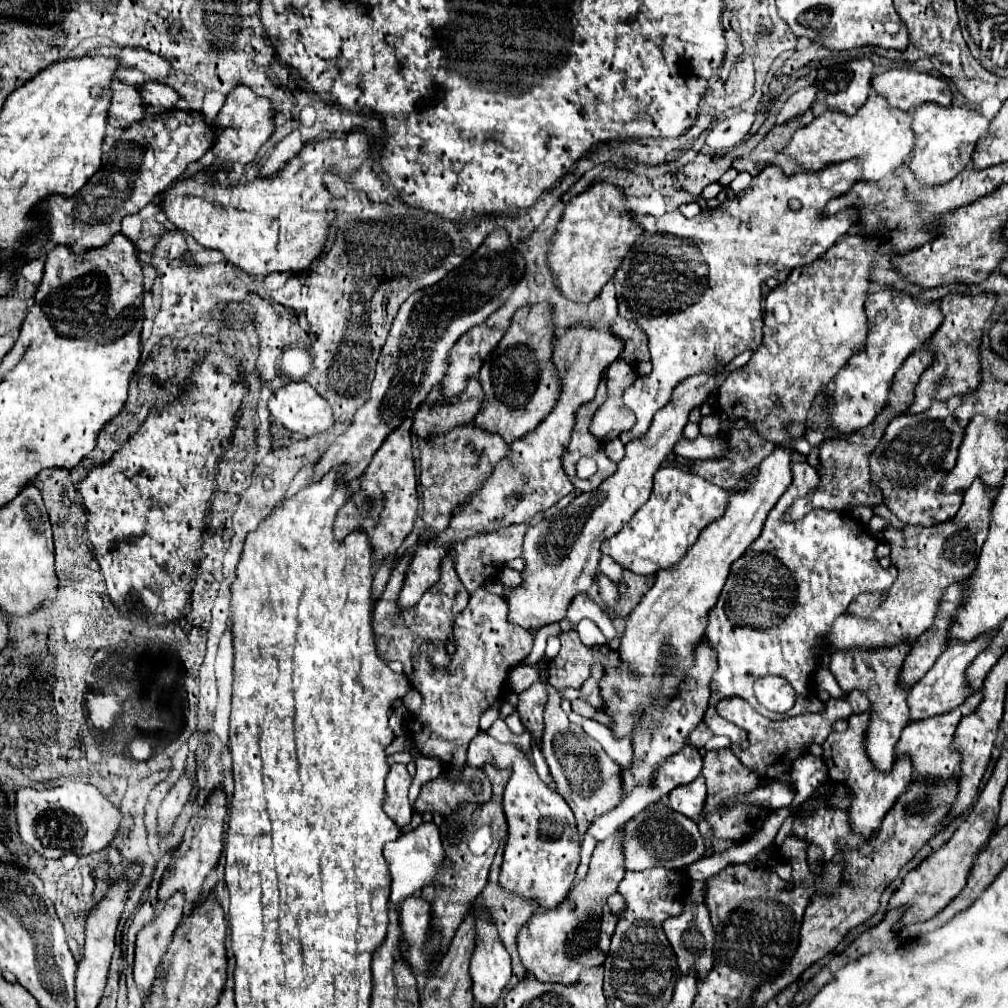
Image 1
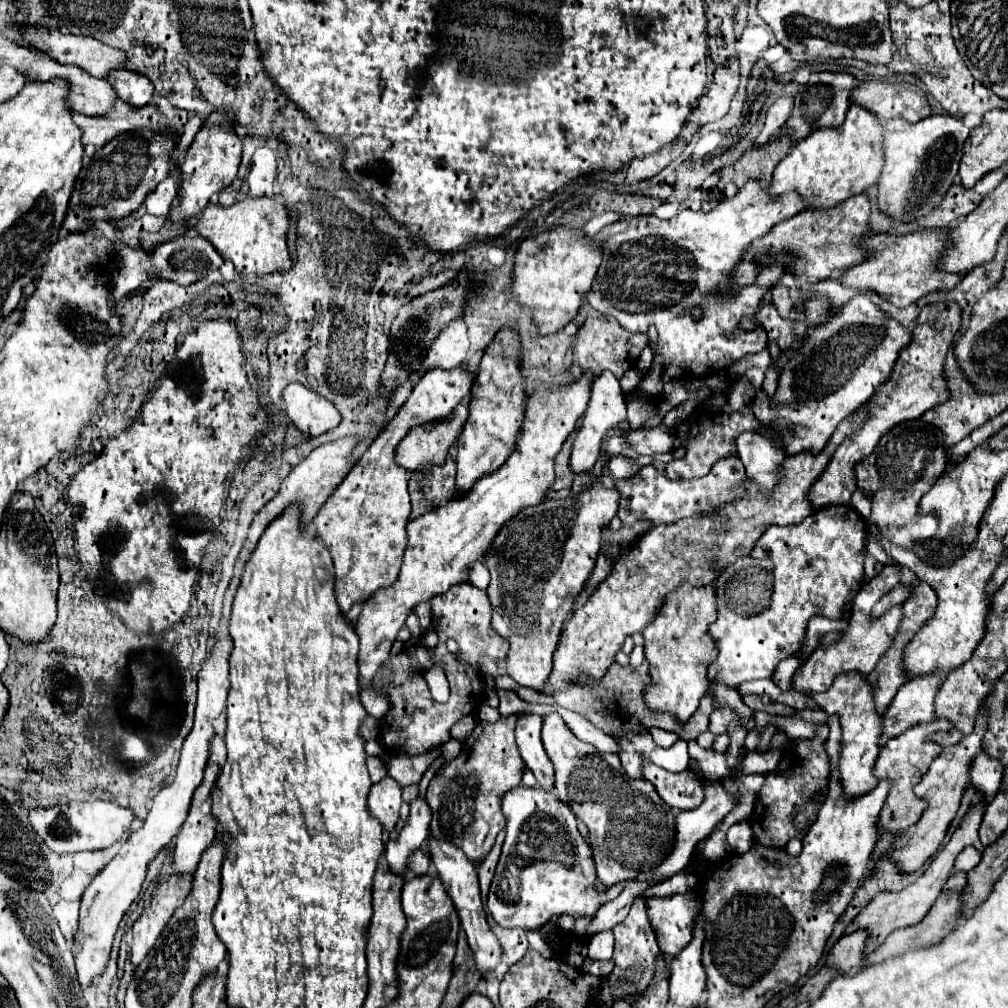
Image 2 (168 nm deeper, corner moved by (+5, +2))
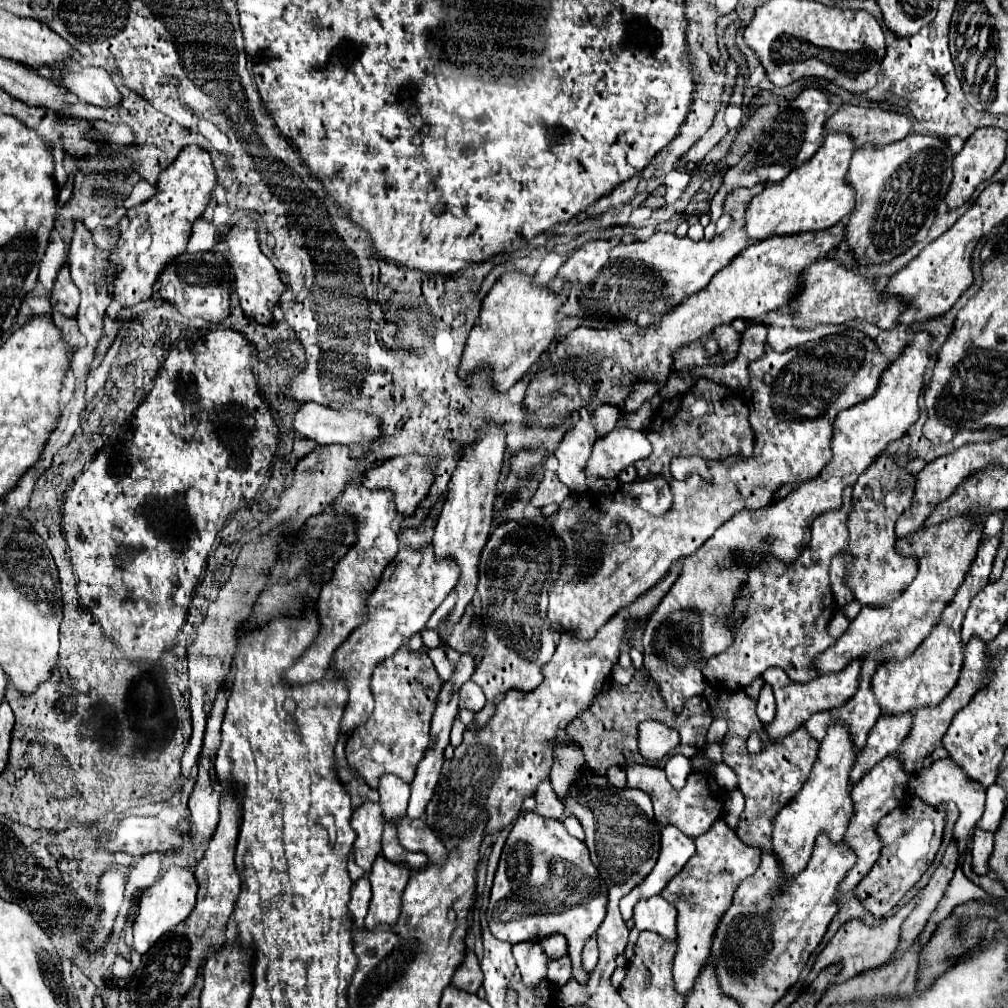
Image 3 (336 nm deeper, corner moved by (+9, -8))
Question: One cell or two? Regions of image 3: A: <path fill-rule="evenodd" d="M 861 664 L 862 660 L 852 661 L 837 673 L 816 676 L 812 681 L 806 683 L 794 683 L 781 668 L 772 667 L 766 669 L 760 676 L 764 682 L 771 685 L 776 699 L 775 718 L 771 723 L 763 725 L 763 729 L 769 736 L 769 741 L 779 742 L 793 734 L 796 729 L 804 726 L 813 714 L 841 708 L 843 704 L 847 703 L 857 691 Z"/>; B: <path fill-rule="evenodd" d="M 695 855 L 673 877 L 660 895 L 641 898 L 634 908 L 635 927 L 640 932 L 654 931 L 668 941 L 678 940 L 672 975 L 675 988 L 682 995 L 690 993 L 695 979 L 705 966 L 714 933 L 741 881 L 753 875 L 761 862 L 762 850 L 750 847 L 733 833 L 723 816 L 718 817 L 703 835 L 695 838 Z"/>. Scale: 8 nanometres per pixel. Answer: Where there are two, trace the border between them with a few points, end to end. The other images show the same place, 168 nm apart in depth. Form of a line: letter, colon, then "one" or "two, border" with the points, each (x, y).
A: one
B: two, border (660, 896), (667, 900), (676, 911), (675, 926), (677, 938)

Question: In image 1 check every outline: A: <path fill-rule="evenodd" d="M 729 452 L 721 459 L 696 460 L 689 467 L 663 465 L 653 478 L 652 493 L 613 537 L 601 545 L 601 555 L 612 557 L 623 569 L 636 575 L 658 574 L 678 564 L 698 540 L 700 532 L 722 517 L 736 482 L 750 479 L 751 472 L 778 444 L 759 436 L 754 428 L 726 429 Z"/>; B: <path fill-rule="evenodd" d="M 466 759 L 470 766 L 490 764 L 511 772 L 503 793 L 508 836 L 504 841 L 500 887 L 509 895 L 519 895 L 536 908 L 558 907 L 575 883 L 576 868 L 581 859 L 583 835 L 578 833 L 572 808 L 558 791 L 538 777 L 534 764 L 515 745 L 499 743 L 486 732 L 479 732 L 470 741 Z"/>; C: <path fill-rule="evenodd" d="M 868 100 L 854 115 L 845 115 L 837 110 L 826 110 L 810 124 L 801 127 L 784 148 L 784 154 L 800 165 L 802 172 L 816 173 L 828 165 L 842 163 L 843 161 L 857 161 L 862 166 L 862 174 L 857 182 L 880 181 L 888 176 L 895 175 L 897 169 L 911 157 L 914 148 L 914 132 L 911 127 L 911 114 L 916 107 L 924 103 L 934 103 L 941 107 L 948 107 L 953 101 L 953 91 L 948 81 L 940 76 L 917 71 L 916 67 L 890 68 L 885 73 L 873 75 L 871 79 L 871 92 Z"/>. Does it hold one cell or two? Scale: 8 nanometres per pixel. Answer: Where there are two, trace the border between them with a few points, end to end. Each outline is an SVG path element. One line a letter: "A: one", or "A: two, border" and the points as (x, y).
A: two, border (688, 467), (692, 473), (696, 473), (709, 482), (731, 490)
B: one
C: two, border (871, 91), (880, 94), (892, 106), (911, 113)

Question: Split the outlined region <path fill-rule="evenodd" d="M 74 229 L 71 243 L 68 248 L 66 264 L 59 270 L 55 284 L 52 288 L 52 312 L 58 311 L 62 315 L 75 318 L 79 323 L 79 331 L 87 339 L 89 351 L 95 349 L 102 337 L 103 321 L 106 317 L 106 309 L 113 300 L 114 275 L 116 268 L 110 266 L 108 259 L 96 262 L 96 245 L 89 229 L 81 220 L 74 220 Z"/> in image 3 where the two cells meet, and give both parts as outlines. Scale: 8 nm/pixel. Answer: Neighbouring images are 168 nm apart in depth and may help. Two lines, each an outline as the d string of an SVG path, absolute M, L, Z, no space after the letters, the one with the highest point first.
M74 220L74 229L71 243L68 248L68 256L66 264L69 267L70 277L73 280L74 286L80 292L80 305L78 306L78 313L76 320L79 323L79 331L83 337L87 339L87 347L89 351L95 349L99 339L102 337L103 321L106 317L106 309L113 300L114 275L116 275L116 268L110 266L108 259L103 259L101 262L96 262L96 245L89 229L82 223L81 220Z
M67 264L59 270L52 289L52 312L58 311L62 315L75 318L80 305L80 292L73 284Z

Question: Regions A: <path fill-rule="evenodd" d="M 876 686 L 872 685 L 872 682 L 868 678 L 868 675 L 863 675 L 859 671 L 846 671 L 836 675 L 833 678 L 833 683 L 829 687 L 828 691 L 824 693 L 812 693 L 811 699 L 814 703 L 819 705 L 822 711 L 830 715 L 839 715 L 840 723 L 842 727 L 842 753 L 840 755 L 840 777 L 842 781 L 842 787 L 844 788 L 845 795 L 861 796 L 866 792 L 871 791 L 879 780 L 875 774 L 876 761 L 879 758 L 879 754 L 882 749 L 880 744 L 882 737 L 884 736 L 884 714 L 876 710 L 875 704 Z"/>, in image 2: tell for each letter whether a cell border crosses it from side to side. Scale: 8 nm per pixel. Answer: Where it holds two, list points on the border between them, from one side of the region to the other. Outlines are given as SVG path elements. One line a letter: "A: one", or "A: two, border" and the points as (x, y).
A: one

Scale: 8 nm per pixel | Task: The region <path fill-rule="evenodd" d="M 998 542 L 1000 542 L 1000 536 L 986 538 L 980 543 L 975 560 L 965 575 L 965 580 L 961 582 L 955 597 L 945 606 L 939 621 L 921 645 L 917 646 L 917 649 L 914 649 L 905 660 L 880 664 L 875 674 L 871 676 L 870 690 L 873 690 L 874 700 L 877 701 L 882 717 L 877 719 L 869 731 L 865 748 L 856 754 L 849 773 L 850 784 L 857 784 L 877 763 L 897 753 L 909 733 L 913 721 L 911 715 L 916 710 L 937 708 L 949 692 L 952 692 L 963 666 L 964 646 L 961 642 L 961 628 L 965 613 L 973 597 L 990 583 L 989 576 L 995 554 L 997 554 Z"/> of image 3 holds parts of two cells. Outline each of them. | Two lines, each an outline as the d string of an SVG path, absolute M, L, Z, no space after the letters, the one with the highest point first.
M1000 536L986 538L980 543L965 580L961 582L955 597L945 606L939 621L921 645L917 646L905 660L880 664L875 674L871 676L870 690L873 690L874 700L877 701L881 716L912 715L922 708L937 708L949 692L952 692L963 666L964 646L961 642L961 628L965 613L973 597L990 583L989 576L997 554L998 542Z
M911 715L882 716L877 719L869 731L865 748L856 754L849 773L850 784L857 784L877 763L897 753L909 733L912 721Z

